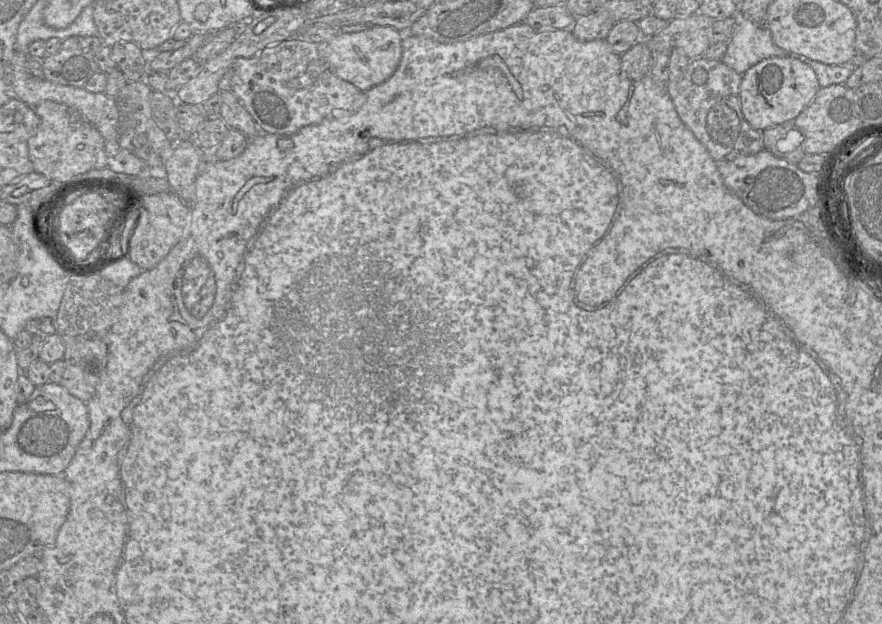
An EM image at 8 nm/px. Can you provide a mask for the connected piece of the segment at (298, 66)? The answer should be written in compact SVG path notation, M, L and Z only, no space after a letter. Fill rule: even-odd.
M295 35L279 44L269 45L251 58L238 58L234 62L231 91L250 113L262 133L293 134L305 126L355 111L364 103L365 93L336 76L320 57L317 45Z

